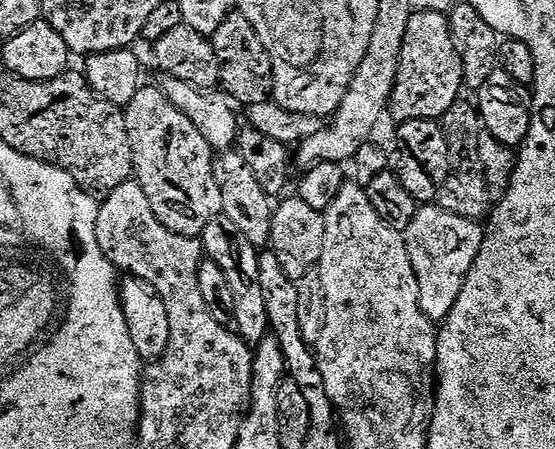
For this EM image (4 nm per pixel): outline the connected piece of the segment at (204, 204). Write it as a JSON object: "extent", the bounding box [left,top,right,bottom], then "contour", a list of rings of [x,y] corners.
{"extent":[124,86,222,236],"contour":[[[157,86],[139,87],[136,97],[124,108],[124,114],[134,158],[133,178],[144,189],[152,213],[172,233],[201,236],[207,221],[222,214],[222,198],[214,176],[216,153],[200,137],[200,129]]]}

